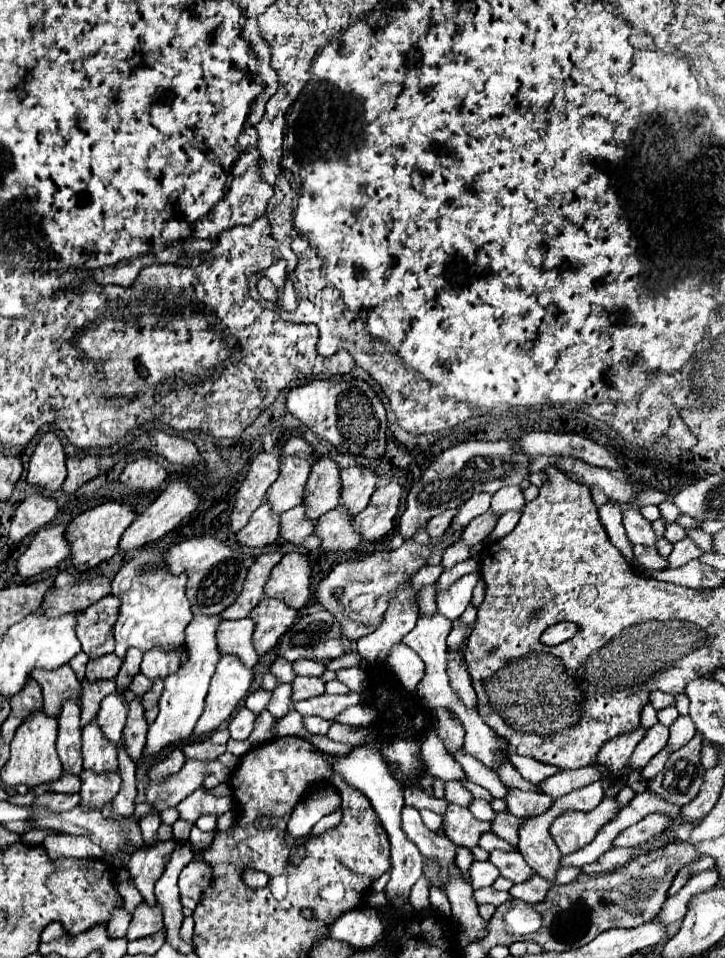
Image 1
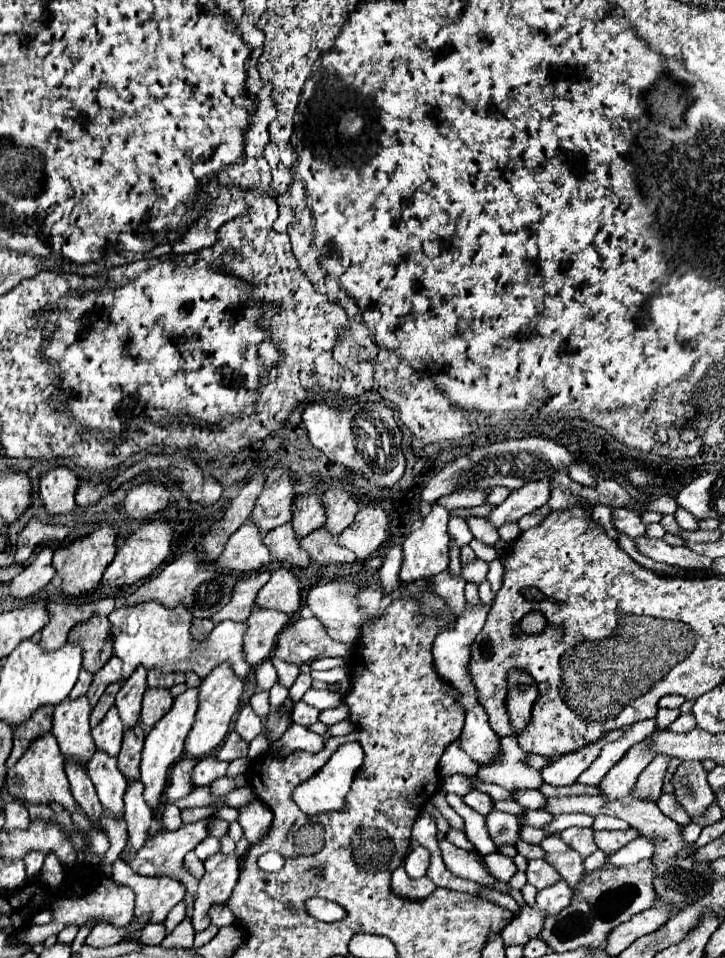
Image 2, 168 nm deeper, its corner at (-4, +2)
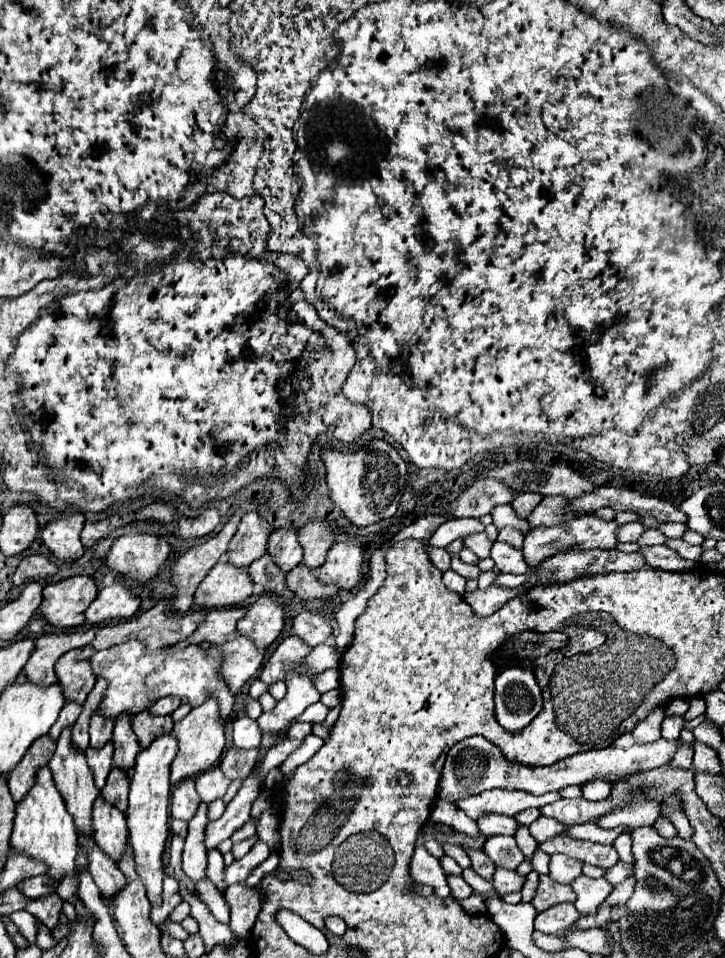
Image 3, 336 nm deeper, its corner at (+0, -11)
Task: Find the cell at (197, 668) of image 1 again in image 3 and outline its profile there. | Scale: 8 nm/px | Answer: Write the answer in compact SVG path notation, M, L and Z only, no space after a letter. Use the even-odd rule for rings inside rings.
M166 733L162 737L158 737L156 741L150 743L148 749L142 749L136 757L136 765L134 765L134 773L132 773L132 783L130 783L130 807L126 811L126 823L128 823L128 833L130 833L130 843L134 847L134 855L136 855L136 871L140 875L140 879L146 885L146 893L152 905L160 905L162 903L162 879L164 879L164 865L162 865L162 853L166 847L166 839L168 839L168 803L170 803L170 761L174 761L174 753L178 749L178 739L174 737L174 733Z

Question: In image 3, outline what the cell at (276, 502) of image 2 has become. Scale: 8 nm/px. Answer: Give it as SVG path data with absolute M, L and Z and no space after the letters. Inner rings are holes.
M250 511L242 517L234 539L228 545L228 561L238 567L248 567L254 559L262 557L268 549L268 537L272 525L262 519L256 511Z

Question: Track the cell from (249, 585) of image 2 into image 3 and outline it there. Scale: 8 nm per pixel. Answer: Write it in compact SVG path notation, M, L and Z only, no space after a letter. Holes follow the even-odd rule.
M222 607L222 609L212 609L204 623L184 641L186 645L190 643L202 643L208 641L212 645L224 645L226 641L236 637L236 623L246 615L248 607Z

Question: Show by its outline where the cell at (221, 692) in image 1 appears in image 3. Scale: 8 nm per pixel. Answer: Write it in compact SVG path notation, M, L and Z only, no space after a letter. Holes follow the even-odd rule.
M210 697L206 699L200 707L194 707L182 721L174 723L174 733L178 737L178 755L172 763L172 783L180 783L188 777L196 777L204 773L206 769L214 767L214 763L220 759L222 749L224 749L224 719L220 715L220 705L218 699Z

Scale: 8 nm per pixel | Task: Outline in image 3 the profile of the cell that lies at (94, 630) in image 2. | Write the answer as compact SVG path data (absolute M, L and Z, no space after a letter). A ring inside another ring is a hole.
M72 649L58 659L56 677L64 687L64 695L68 701L84 703L96 683L96 677L90 669L90 661L78 661L80 651L82 649Z

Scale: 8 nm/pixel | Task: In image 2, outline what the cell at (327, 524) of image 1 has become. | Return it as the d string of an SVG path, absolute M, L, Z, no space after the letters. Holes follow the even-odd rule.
M324 528L314 530L310 536L304 536L300 540L300 546L310 554L310 560L318 562L320 566L354 562L354 554L346 552L346 548L340 548L336 538L332 538Z

